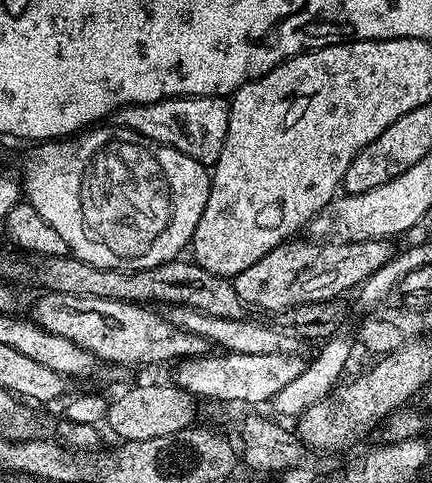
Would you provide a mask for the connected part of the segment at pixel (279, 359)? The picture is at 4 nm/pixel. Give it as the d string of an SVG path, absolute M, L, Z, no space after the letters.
M208 353L182 360L175 371L174 386L203 399L220 399L227 403L263 403L274 400L275 395L302 373L305 363L299 355L277 353Z

